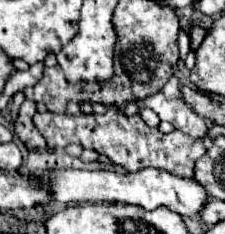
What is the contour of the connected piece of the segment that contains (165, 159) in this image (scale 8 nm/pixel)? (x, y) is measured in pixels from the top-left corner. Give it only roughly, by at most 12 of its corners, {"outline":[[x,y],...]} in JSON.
{"outline":[[118,105],[34,115],[52,151],[70,143],[126,171],[192,177],[204,139],[166,135]]}

